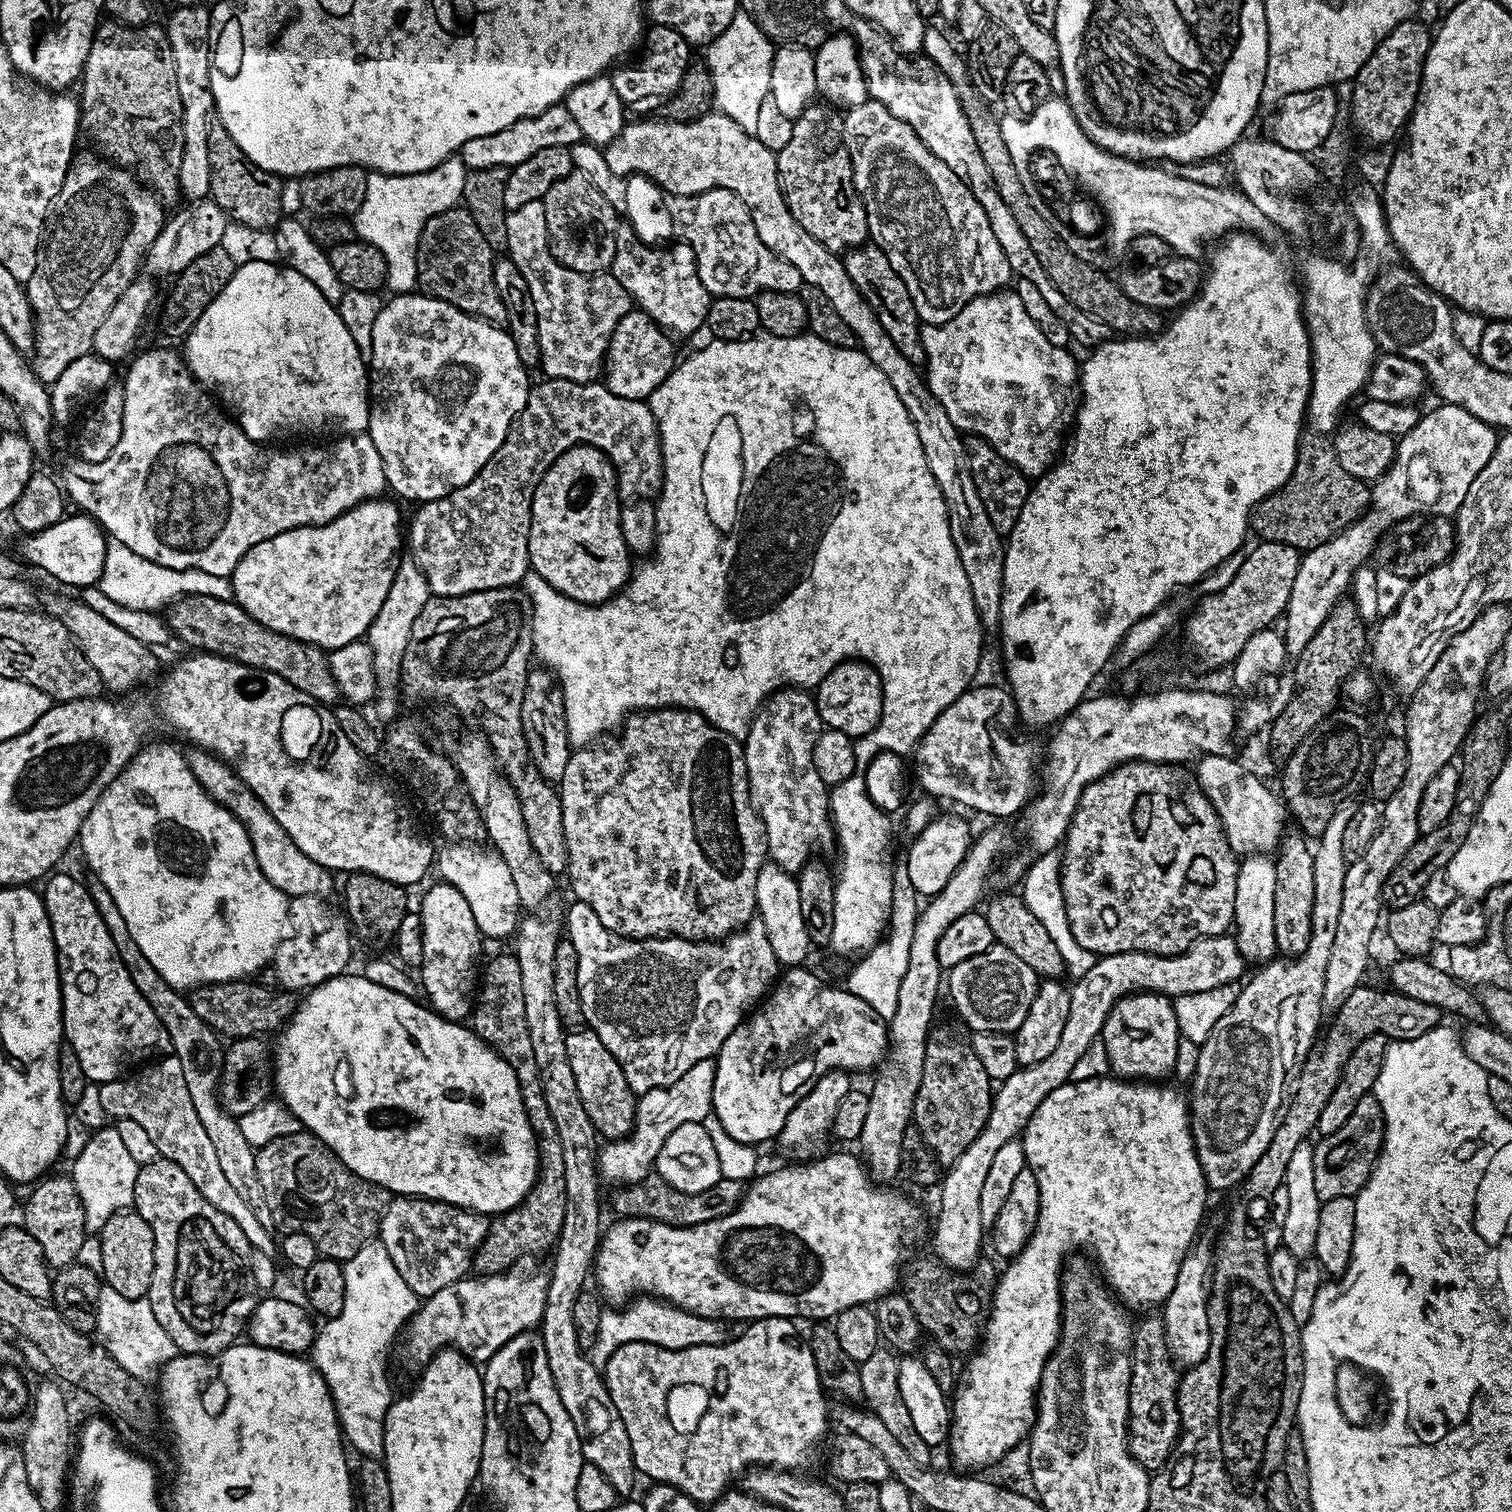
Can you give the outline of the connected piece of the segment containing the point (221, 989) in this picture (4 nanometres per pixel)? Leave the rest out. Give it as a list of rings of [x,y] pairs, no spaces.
[[[251,979],[227,980],[221,984],[203,984],[201,988],[193,988],[190,1001],[194,1013],[224,1038],[242,1036],[263,1037],[264,1032],[279,1033],[280,1029],[291,1020],[296,1012],[298,996],[295,992],[281,990],[279,987],[267,988],[264,984],[252,984]]]

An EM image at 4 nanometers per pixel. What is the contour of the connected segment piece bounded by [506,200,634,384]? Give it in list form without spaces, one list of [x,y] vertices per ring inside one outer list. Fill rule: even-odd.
[[[543,200],[526,202],[518,210],[508,213],[506,218],[507,255],[522,270],[526,286],[530,286],[530,298],[534,298],[534,310],[538,310],[538,346],[540,347],[539,371],[549,380],[569,380],[579,384],[593,383],[601,375],[602,365],[608,354],[608,343],[612,340],[618,322],[626,313],[633,311],[634,301],[611,274],[593,277],[578,274],[562,266],[554,258],[546,230],[546,206]]]

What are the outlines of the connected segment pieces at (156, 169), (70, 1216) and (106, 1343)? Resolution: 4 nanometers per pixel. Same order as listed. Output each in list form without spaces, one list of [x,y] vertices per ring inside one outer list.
[[[108,18],[97,23],[92,45],[86,54],[78,103],[83,131],[96,143],[95,151],[113,164],[127,166],[142,177],[165,205],[181,199],[178,170],[182,170],[182,98],[178,95],[178,78],[174,75],[174,58],[170,54],[168,33],[156,22],[142,26],[117,24]]]
[[[45,1175],[31,1189],[33,1192],[29,1194],[28,1200],[23,1201],[24,1222],[22,1226],[27,1232],[34,1234],[38,1246],[42,1246],[44,1259],[49,1265],[53,1269],[58,1269],[75,1261],[86,1235],[86,1218],[71,1175],[52,1175]]]
[[[101,1285],[100,1292],[99,1292],[99,1300],[98,1300],[98,1322],[96,1323],[96,1330],[95,1335],[97,1336],[97,1339],[100,1340],[103,1348],[107,1350],[107,1353],[110,1354],[112,1358],[116,1362],[119,1363],[120,1366],[124,1370],[126,1370],[127,1373],[129,1373],[131,1376],[138,1377],[140,1379],[146,1380],[149,1379],[149,1375],[152,1373],[152,1375],[159,1369],[160,1365],[165,1365],[168,1363],[168,1361],[172,1360],[173,1357],[175,1357],[178,1354],[178,1349],[176,1347],[176,1344],[173,1342],[173,1340],[170,1338],[169,1334],[166,1333],[166,1330],[162,1330],[158,1326],[158,1320],[154,1316],[154,1310],[153,1307],[150,1306],[148,1300],[146,1298],[142,1299],[128,1299],[124,1298],[122,1294],[120,1294],[118,1291],[114,1290],[113,1287],[110,1287],[108,1285]]]

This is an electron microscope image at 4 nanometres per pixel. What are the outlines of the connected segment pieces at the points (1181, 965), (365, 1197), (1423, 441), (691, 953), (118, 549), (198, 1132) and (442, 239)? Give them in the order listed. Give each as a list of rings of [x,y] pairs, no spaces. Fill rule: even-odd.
[[[1232,934],[1195,940],[1185,952],[1177,956],[1119,952],[1099,957],[1092,969],[1071,985],[1070,1014],[1066,1017],[1066,1027],[1062,1029],[1058,1046],[1054,1046],[1054,1054],[1050,1054],[1050,1058],[1042,1058],[1042,1062],[1037,1064],[1017,1067],[1010,1078],[999,1081],[992,1097],[987,1125],[966,1148],[966,1153],[958,1158],[958,1162],[954,1162],[943,1173],[938,1185],[940,1213],[936,1216],[936,1233],[932,1236],[935,1259],[945,1269],[957,1274],[967,1273],[976,1267],[981,1259],[980,1247],[984,1244],[986,1232],[978,1202],[982,1199],[982,1185],[986,1182],[986,1174],[998,1155],[999,1148],[1023,1133],[1028,1119],[1034,1114],[1034,1110],[1038,1110],[1038,1106],[1042,1106],[1042,1098],[1046,1098],[1046,1094],[1072,1080],[1074,1065],[1078,1058],[1082,1058],[1082,1054],[1086,1054],[1086,1050],[1090,1050],[1092,1044],[1097,1043],[1106,1018],[1117,1000],[1130,996],[1133,992],[1157,992],[1158,995],[1169,998],[1202,994],[1227,984],[1235,985],[1236,979],[1245,975],[1244,968],[1246,961]]]
[[[307,1130],[286,1134],[286,1138],[274,1138],[274,1142],[266,1142],[266,1146],[255,1149],[255,1154],[258,1181],[262,1184],[266,1203],[280,1217],[274,1225],[277,1233],[280,1231],[280,1234],[288,1236],[295,1232],[304,1232],[313,1240],[321,1257],[341,1262],[354,1258],[354,1254],[358,1254],[362,1246],[377,1239],[384,1211],[394,1198],[393,1193],[366,1178],[358,1178],[358,1174],[350,1171],[317,1136]],[[288,1195],[292,1195],[292,1208],[300,1212],[300,1220],[282,1220],[282,1216],[288,1212]]]
[[[1437,403],[1437,408],[1432,408],[1421,415],[1420,421],[1412,427],[1406,435],[1399,437],[1396,445],[1396,457],[1386,470],[1386,474],[1375,481],[1370,488],[1370,507],[1359,520],[1342,529],[1334,538],[1322,542],[1322,546],[1307,549],[1301,555],[1298,574],[1294,578],[1294,590],[1290,590],[1288,609],[1282,617],[1282,635],[1287,651],[1299,654],[1314,638],[1318,626],[1326,622],[1330,610],[1347,592],[1353,583],[1354,577],[1360,569],[1369,563],[1372,551],[1377,551],[1382,537],[1401,520],[1409,520],[1411,516],[1446,516],[1451,517],[1462,506],[1464,499],[1470,494],[1470,486],[1478,474],[1482,474],[1484,467],[1496,449],[1498,432],[1495,427],[1480,421],[1469,410],[1461,405]]]
[[[572,902],[568,908],[566,936],[567,939],[574,942],[574,950],[578,950],[578,986],[587,1027],[596,1032],[598,1038],[602,1038],[602,1046],[606,1046],[606,1050],[610,1050],[610,1054],[614,1054],[614,1058],[622,1066],[622,1074],[626,1074],[626,1082],[630,1082],[632,1091],[637,1094],[658,1087],[670,1087],[696,1062],[713,1059],[726,1042],[729,1034],[749,1015],[750,1009],[753,1007],[751,1004],[755,1000],[760,1002],[765,999],[766,993],[777,983],[782,972],[782,966],[774,954],[774,949],[770,946],[770,938],[766,938],[766,926],[759,918],[749,920],[743,930],[734,932],[731,936],[725,936],[719,942],[683,940],[680,936],[656,936],[653,940],[631,940],[629,936],[619,936],[606,930],[606,926],[602,926],[602,922],[598,922],[598,914],[594,914],[594,910],[590,906]]]
[[[109,539],[105,550],[105,566],[101,572],[98,590],[109,600],[112,606],[129,607],[130,610],[156,612],[167,609],[182,596],[189,595],[188,578],[193,576],[203,581],[205,574],[197,568],[174,570],[166,566],[158,566],[158,562],[150,562],[142,558],[142,554],[134,554],[130,546],[122,546],[122,542]]]
[[[165,1055],[121,1079],[111,1080],[99,1087],[103,1109],[109,1118],[138,1122],[150,1134],[159,1155],[182,1166],[182,1170],[186,1170],[186,1175],[190,1177],[190,1182],[194,1182],[198,1194],[202,1194],[202,1198],[210,1202],[210,1206],[226,1214],[226,1218],[234,1218],[234,1222],[238,1222],[242,1234],[246,1234],[248,1243],[255,1251],[270,1257],[277,1255],[278,1244],[276,1240],[272,1241],[273,1233],[258,1222],[254,1210],[246,1206],[245,1199],[225,1179],[221,1164],[214,1154],[213,1143],[209,1141],[205,1127],[194,1110],[193,1099],[186,1090],[185,1076],[182,1075],[181,1063],[176,1056]]]
[[[463,206],[448,208],[442,214],[434,214],[434,218],[426,222],[418,238],[416,283],[423,295],[446,301],[464,313],[503,327],[506,306],[494,287],[493,259],[492,247],[486,242],[486,238],[482,238],[468,209]]]

